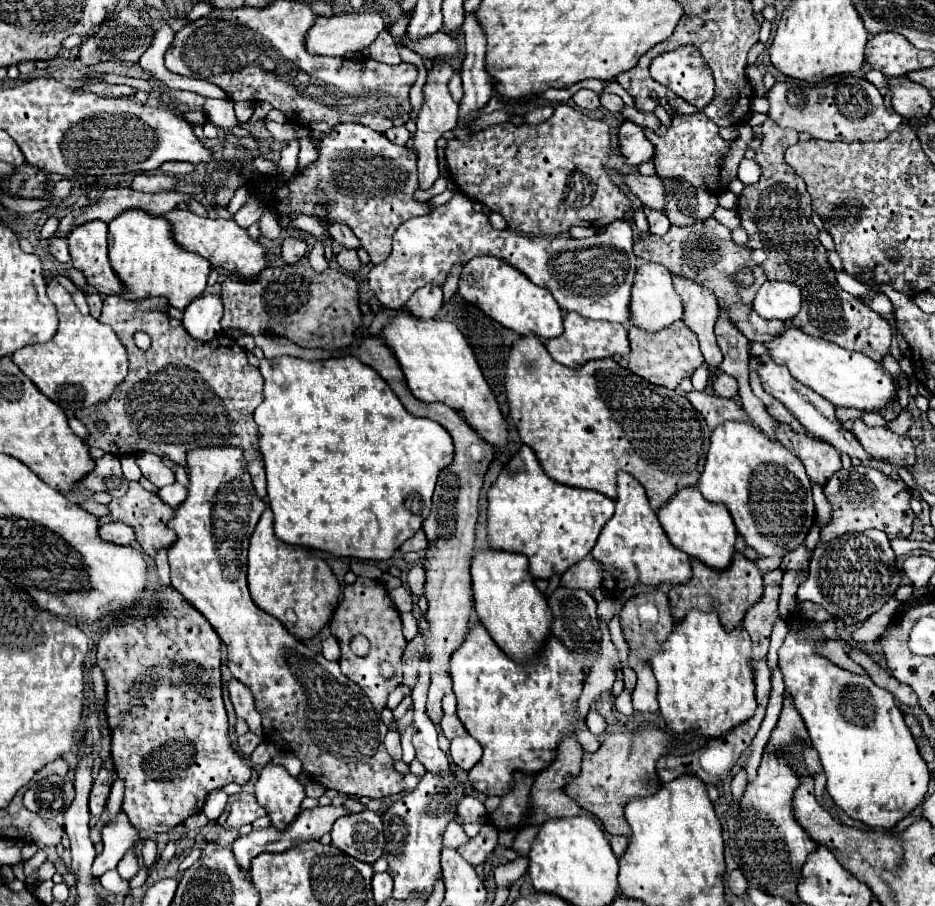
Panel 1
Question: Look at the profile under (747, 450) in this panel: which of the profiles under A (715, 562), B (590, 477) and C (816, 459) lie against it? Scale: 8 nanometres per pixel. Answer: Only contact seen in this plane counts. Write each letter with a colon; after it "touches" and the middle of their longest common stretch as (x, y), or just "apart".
A: touches (721, 504)
B: touches (705, 459)
C: touches (797, 458)

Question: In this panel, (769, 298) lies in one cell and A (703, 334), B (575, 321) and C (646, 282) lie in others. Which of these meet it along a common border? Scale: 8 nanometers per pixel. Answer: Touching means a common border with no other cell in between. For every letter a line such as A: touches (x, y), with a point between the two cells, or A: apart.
A: apart
B: apart
C: apart

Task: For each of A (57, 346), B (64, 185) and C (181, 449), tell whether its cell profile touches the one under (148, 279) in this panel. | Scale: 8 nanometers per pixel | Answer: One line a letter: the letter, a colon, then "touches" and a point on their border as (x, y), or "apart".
A: apart
B: apart
C: touches (146, 298)

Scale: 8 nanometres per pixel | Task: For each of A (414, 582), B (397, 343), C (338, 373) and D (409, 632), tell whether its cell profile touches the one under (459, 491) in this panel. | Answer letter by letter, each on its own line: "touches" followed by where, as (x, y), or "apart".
A: touches (424, 578)
B: touches (434, 402)
C: touches (413, 416)
D: touches (413, 637)

